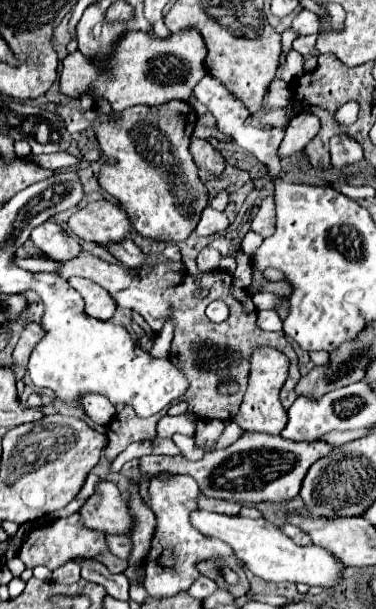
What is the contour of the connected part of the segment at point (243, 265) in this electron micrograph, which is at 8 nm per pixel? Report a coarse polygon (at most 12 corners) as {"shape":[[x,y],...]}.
{"shape":[[237,255],[235,285],[243,289],[253,283],[251,259]]}

